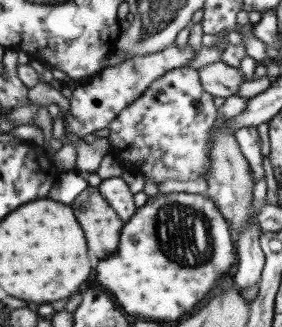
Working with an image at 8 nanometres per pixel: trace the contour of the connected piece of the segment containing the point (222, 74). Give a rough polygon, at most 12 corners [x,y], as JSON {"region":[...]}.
{"region":[[217,61],[199,68],[201,86],[214,97],[238,92],[241,73]]}

